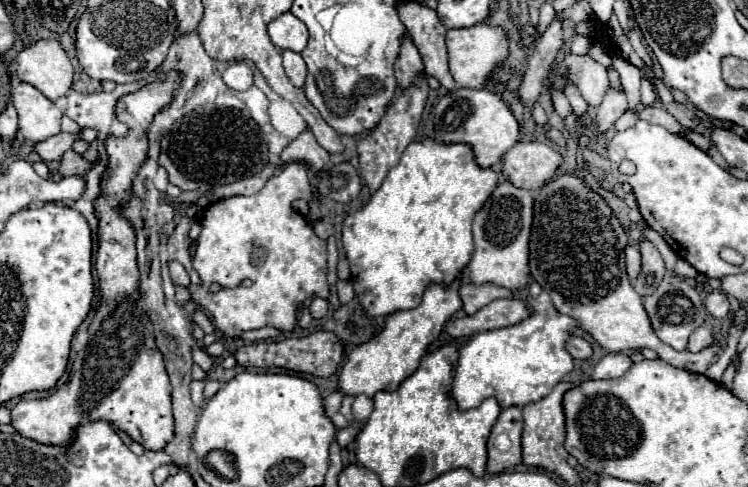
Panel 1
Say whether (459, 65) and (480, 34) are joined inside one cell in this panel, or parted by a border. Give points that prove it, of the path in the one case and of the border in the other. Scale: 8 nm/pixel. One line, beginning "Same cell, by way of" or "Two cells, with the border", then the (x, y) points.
Same cell, by way of (468, 67)

